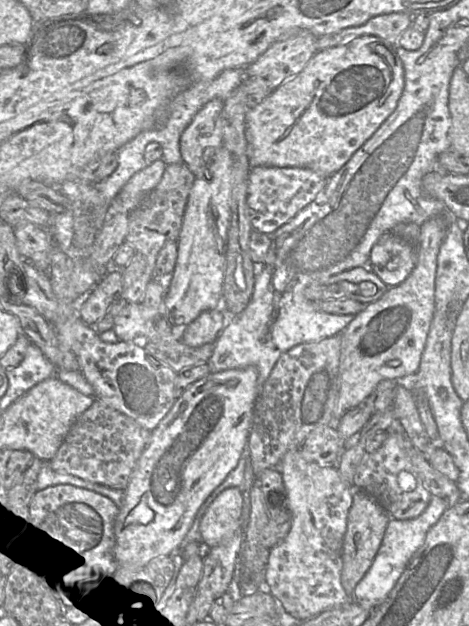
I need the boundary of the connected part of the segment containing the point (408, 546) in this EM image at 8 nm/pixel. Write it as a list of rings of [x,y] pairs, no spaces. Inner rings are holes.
[[[432,497],[427,508],[417,518],[390,519],[378,553],[368,572],[355,587],[350,600],[371,610],[378,607],[394,588],[408,562],[424,543],[426,534],[441,518],[447,507],[448,505],[441,498]]]

